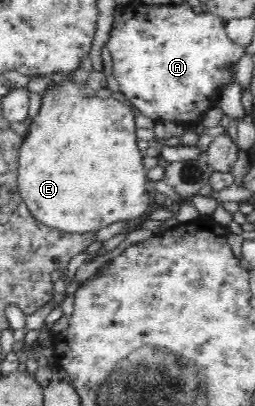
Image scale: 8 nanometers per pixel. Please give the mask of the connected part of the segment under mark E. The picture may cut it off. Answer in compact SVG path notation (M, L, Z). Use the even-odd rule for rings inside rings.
M80 74L67 75L65 80L47 80L37 114L27 124L18 150L16 185L30 213L47 226L76 233L98 231L120 220L140 220L153 200L145 189L144 153L137 146L135 126L129 104L107 91L91 92Z

